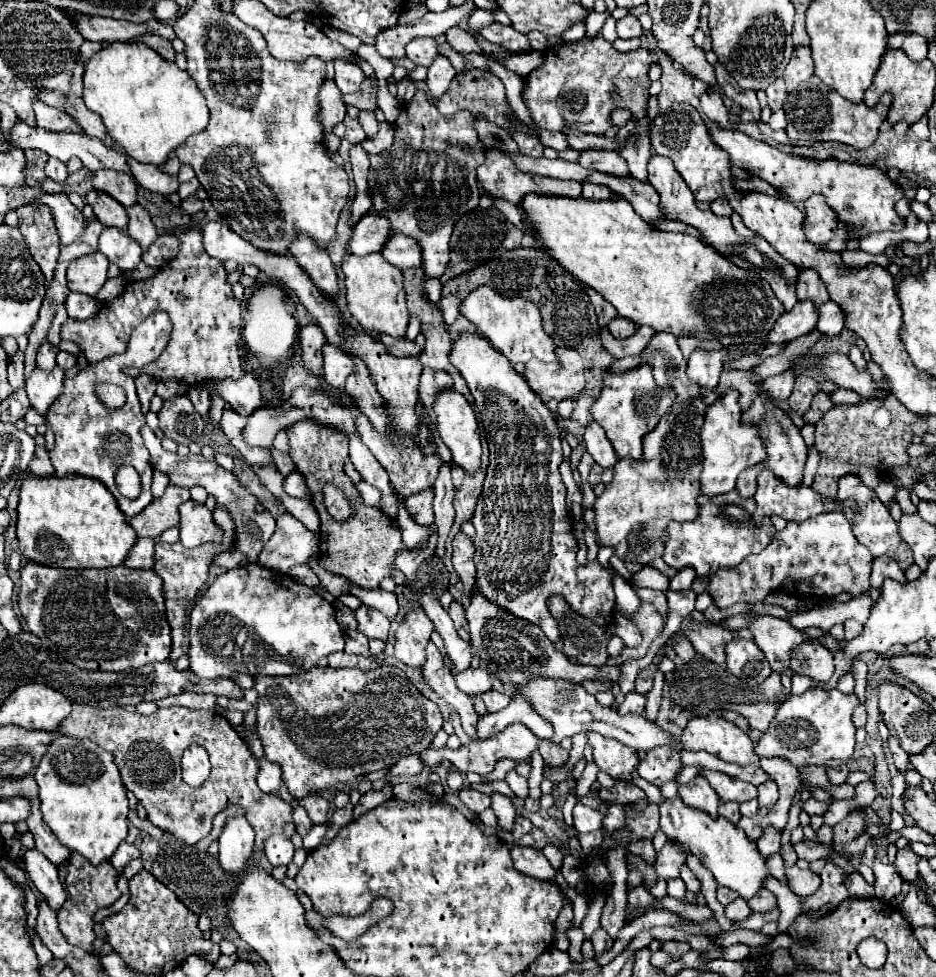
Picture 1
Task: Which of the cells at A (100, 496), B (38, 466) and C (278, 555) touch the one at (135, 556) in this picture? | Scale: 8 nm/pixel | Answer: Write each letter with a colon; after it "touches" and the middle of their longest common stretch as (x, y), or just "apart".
A: touches (129, 551)
B: apart
C: apart

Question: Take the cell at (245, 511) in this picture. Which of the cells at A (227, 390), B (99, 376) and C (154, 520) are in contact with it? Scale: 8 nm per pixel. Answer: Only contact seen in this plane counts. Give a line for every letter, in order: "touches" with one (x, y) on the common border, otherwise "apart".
A: apart
B: touches (146, 448)
C: touches (179, 485)

